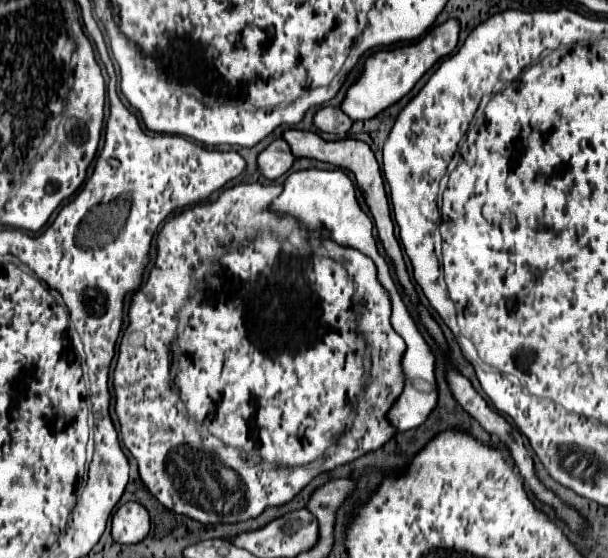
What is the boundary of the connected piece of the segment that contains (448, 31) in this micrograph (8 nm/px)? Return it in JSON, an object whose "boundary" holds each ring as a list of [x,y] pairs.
{"boundary":[[[448,19],[446,23],[432,27],[418,43],[408,43],[404,47],[396,47],[390,51],[374,51],[364,63],[362,77],[348,89],[340,109],[348,113],[352,121],[364,121],[376,117],[380,111],[400,101],[438,59],[454,51],[454,47],[458,45],[458,33],[460,33],[460,21]]]}

